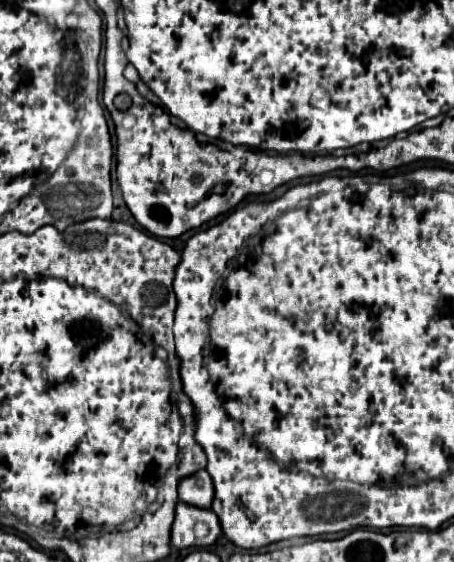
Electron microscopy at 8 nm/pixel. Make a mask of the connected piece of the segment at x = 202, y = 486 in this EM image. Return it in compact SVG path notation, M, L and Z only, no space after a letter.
M199 470L197 474L179 482L179 500L189 502L189 506L211 508L213 494L213 480L207 470Z

